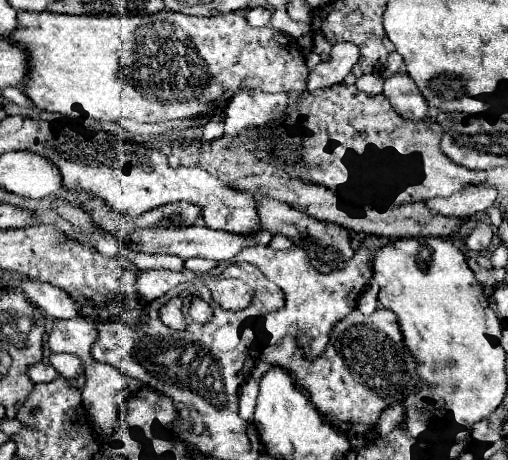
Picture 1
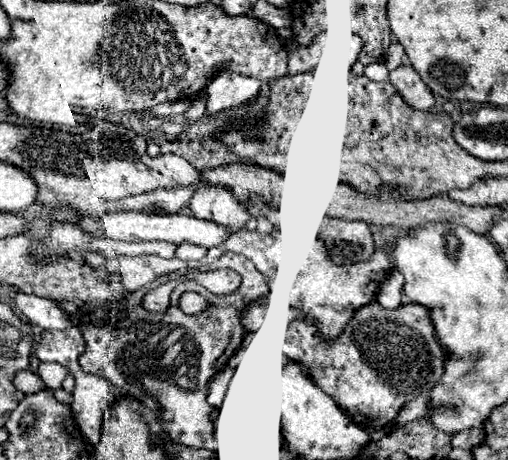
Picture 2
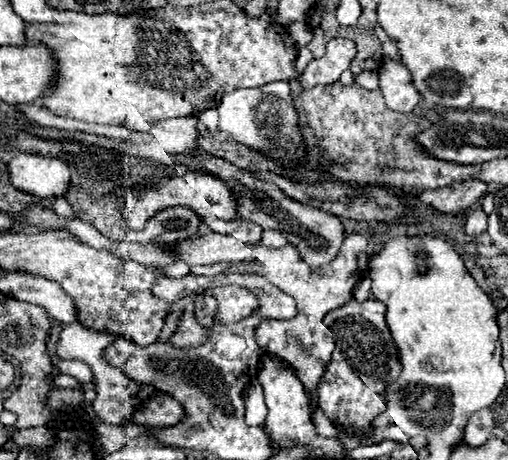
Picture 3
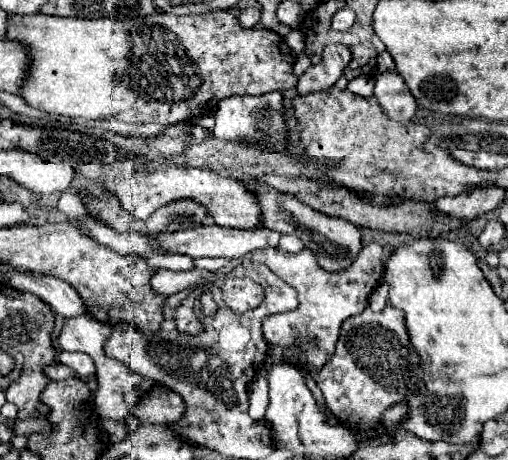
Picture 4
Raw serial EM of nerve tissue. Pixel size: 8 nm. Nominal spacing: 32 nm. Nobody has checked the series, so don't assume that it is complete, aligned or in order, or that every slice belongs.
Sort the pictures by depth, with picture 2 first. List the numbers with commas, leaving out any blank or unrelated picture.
2, 1, 4, 3

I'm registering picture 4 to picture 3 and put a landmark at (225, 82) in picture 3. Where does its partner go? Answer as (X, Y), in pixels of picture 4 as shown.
(221, 90)

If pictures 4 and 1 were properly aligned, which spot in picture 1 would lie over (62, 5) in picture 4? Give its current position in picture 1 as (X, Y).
(72, 4)

